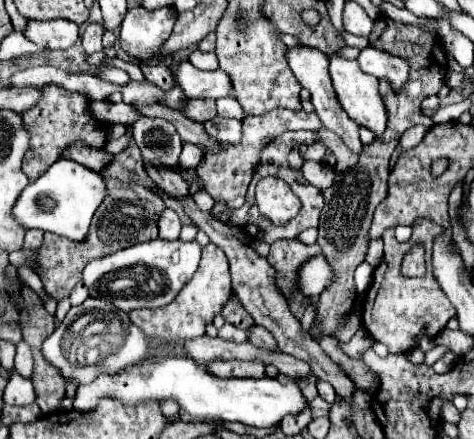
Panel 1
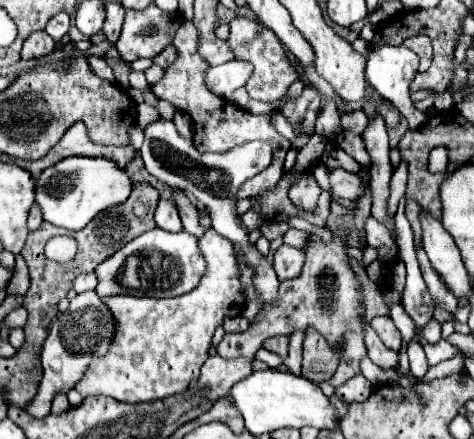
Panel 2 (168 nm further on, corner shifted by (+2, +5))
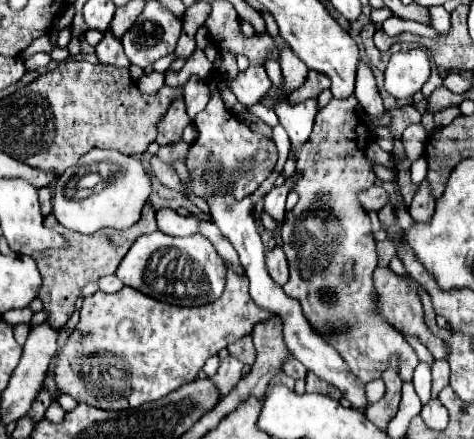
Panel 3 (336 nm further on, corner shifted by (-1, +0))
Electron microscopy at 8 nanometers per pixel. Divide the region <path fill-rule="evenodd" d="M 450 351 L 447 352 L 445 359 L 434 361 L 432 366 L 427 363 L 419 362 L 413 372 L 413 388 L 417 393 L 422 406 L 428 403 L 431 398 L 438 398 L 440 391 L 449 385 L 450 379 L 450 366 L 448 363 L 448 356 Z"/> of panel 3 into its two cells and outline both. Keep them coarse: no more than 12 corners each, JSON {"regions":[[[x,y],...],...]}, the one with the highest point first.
{"regions":[[[445,359],[431,366],[431,398],[438,398],[440,391],[449,385],[450,366]],[[419,362],[413,388],[422,406],[431,400],[431,366]]]}

